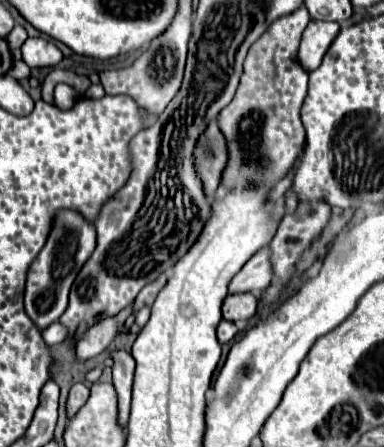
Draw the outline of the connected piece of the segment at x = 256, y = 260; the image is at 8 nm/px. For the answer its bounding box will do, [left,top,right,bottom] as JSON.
[230,247,272,293]

